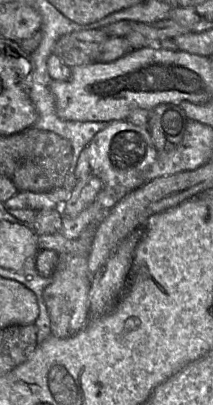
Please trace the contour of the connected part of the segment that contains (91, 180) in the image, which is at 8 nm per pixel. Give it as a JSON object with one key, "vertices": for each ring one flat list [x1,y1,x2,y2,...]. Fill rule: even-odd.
{"vertices":[[89,174,83,179,77,180,68,200,57,205,56,210,58,210,62,217,74,218,85,207,89,207,97,194,102,190,102,187,101,180]]}

